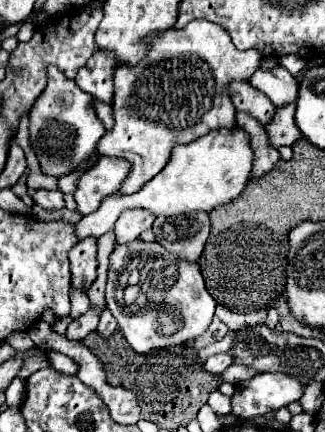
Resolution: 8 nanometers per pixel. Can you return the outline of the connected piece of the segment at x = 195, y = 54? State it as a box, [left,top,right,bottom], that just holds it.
[97,20,261,194]

